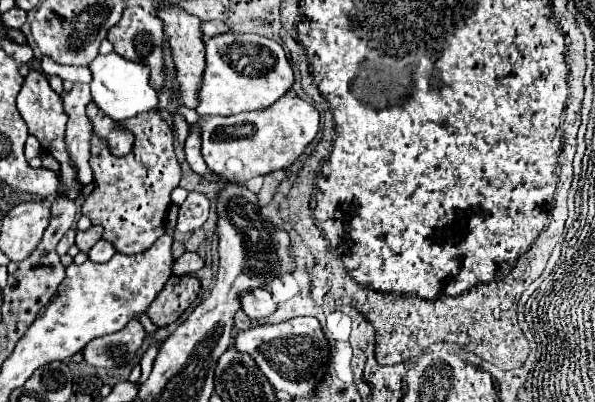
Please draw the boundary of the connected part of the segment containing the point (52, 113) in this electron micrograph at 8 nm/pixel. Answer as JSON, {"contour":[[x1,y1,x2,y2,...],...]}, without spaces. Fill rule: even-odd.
{"contour":[[29,65,29,73,27,73,25,81,23,81,23,87,21,87,19,95,17,95,17,109,19,109,21,117,25,119,25,123,29,127,29,133,39,139,43,151,49,153,49,155,53,155,61,163,59,175,61,175,61,181,65,185,65,191,67,191,69,197,77,199,81,187,75,181,75,169,73,169,73,165,69,161,69,155,67,155,67,149,65,149,65,125,67,125,67,117,65,117,65,111,63,111,63,101,49,87,47,77,41,71,33,69,31,65]]}

